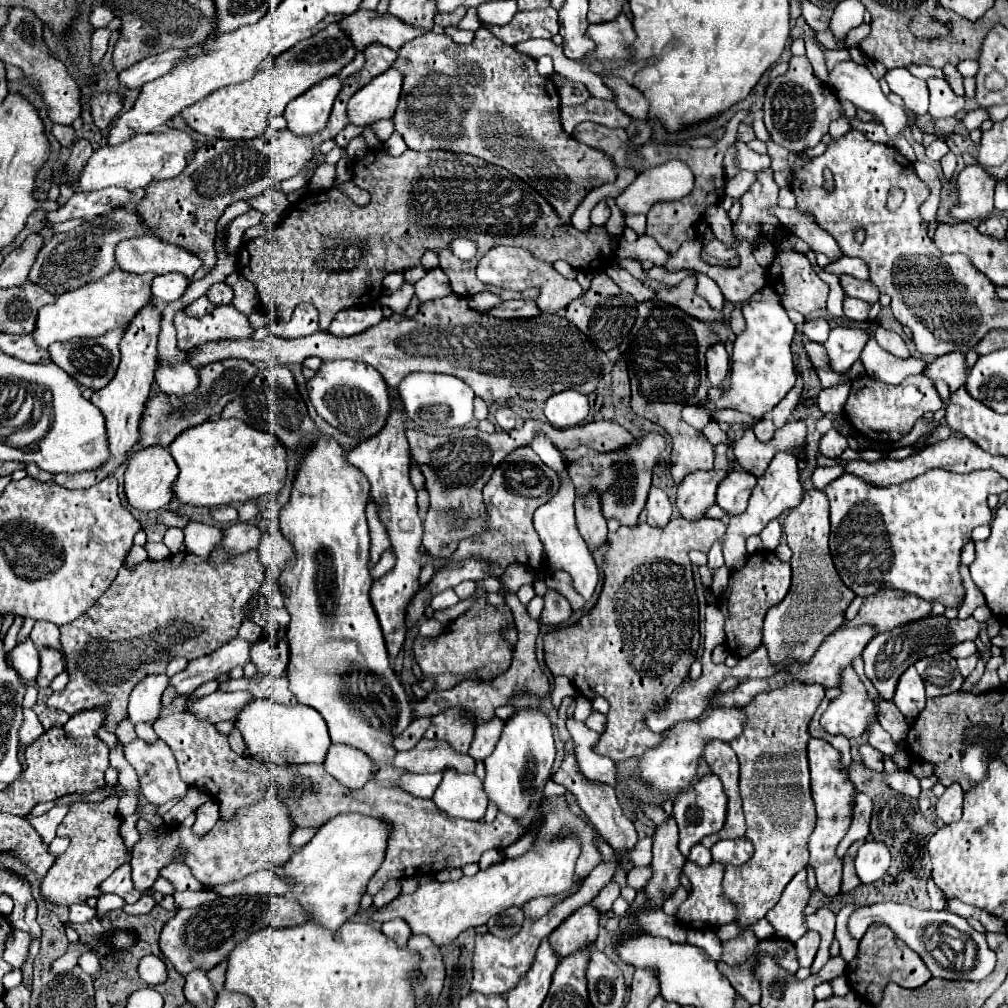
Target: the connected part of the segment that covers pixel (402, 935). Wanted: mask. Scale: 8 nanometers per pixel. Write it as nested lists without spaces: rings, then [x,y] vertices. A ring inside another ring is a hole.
[[[401,918],[385,922],[381,930],[383,930],[383,934],[385,934],[387,938],[391,938],[399,948],[405,948],[405,944],[407,944],[407,940],[409,940],[409,936],[411,936],[411,930],[409,930],[407,922],[401,920]]]

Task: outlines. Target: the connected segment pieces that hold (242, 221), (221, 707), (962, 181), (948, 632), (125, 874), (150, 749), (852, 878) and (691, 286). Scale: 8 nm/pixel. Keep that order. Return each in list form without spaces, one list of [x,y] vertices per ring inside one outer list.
[[[249,210],[241,216],[237,216],[225,230],[225,246],[231,254],[237,254],[243,244],[243,232],[251,226],[259,224],[259,210]]]
[[[217,690],[205,698],[197,698],[187,702],[189,712],[199,720],[207,720],[211,724],[221,720],[233,720],[233,714],[245,706],[245,700],[253,700],[249,692],[223,692]]]
[[[979,164],[963,168],[957,176],[955,188],[959,198],[949,210],[949,216],[955,220],[985,220],[993,212],[993,180]]]
[[[929,616],[921,622],[913,622],[909,626],[897,626],[889,632],[875,634],[873,640],[863,650],[863,662],[865,662],[865,674],[877,688],[879,698],[891,702],[895,694],[895,684],[899,676],[915,664],[923,656],[933,656],[935,652],[947,652],[953,644],[959,644],[963,640],[975,640],[979,634],[979,622],[971,616],[967,620],[947,620],[945,616]]]
[[[121,864],[107,880],[101,884],[101,892],[111,894],[129,894],[129,904],[135,904],[142,894],[133,888],[131,880],[131,864]]]
[[[135,738],[135,740],[131,740],[129,744],[123,746],[123,754],[125,754],[127,762],[135,768],[135,772],[139,776],[139,782],[141,782],[141,788],[143,788],[143,794],[151,804],[161,806],[161,804],[165,804],[165,802],[169,802],[173,798],[183,800],[189,786],[185,782],[181,782],[175,756],[173,756],[171,748],[165,742],[157,740],[157,742],[149,744],[149,742],[141,740],[141,738]]]
[[[865,840],[853,842],[853,846],[847,850],[847,854],[845,854],[845,858],[843,858],[843,886],[841,886],[843,892],[855,890],[855,888],[861,884],[861,880],[859,880],[859,876],[857,876],[857,872],[855,872],[855,864],[853,864],[853,862],[855,862],[857,850],[863,846],[863,842],[865,842]]]
[[[693,276],[685,278],[679,286],[671,288],[671,290],[659,290],[657,298],[681,308],[685,314],[701,320],[701,322],[723,322],[723,312],[717,312],[709,306],[709,302],[705,298],[701,298],[697,292],[697,280]]]

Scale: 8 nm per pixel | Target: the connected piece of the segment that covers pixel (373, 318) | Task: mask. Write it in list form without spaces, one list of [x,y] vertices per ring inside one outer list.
[[[379,304],[367,308],[347,308],[335,316],[335,320],[329,326],[329,332],[337,336],[355,336],[379,324],[381,320],[383,320],[383,312]]]

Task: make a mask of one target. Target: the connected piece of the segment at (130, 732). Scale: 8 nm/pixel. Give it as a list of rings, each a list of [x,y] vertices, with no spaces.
[[[129,718],[121,720],[121,722],[117,724],[117,728],[115,728],[113,734],[119,738],[121,744],[125,744],[125,742],[129,742],[129,738],[135,738],[135,736],[137,736],[137,734],[135,734],[135,728],[133,728],[133,724],[131,724]]]

